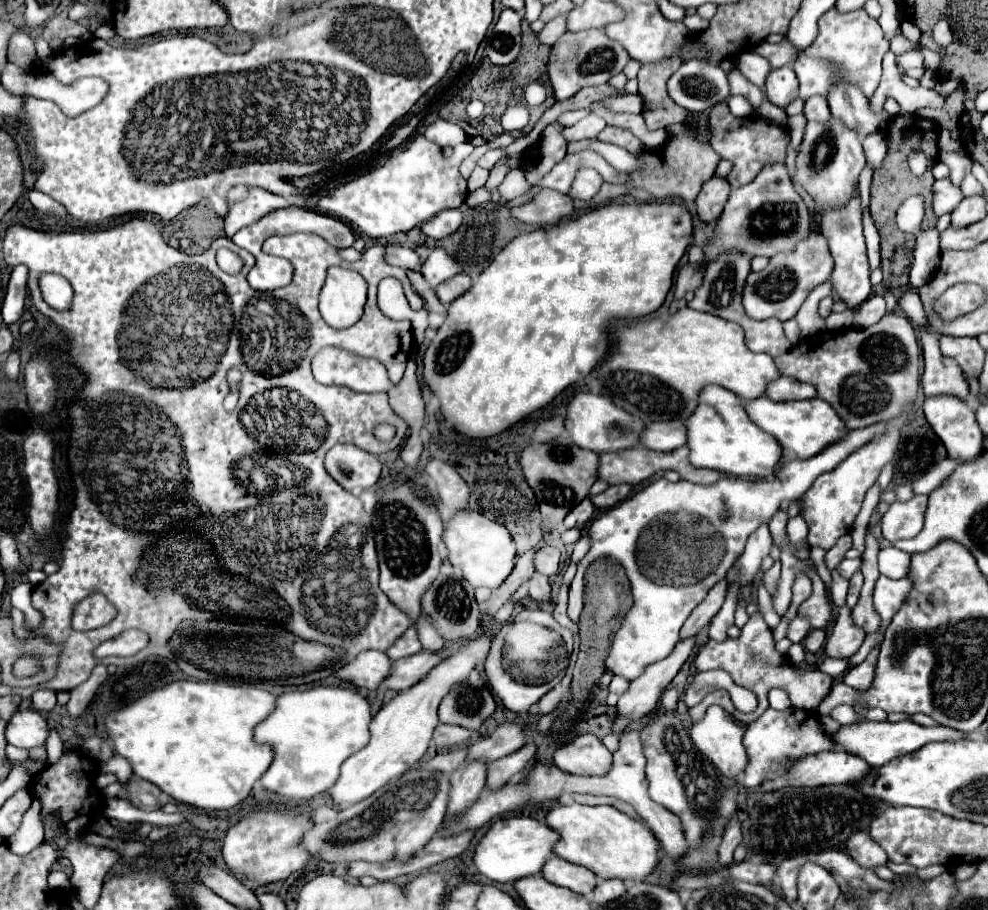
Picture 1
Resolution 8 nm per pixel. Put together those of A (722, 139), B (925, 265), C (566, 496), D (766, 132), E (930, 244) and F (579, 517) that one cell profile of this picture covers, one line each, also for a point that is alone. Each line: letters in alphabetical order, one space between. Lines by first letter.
A D
B E
C
F

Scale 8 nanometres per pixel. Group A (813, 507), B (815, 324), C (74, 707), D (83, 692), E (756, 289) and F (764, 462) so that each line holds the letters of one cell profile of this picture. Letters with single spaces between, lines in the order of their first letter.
A
B
C D
E
F

